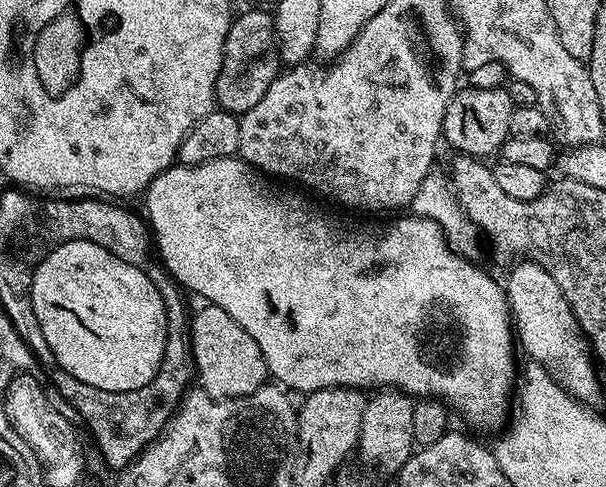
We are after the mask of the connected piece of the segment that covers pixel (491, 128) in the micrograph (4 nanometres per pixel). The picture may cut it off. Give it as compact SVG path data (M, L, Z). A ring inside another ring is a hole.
M464 85L453 95L450 105L446 105L442 139L453 147L453 152L473 157L488 157L503 148L510 138L510 113L513 105L510 93L504 87L478 89Z

